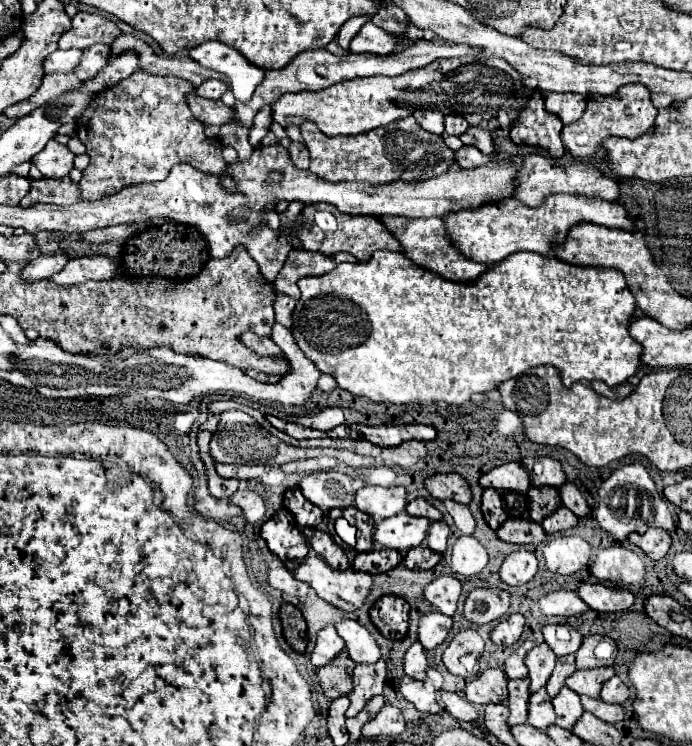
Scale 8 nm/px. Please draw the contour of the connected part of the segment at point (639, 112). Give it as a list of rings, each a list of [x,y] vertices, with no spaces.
[[[628,84],[624,88],[620,88],[620,92],[612,94],[612,96],[592,96],[588,98],[588,106],[582,114],[580,120],[568,124],[562,128],[562,142],[564,148],[578,160],[590,162],[590,164],[598,164],[598,166],[606,166],[606,158],[604,152],[600,150],[602,140],[610,138],[610,136],[624,136],[624,138],[638,138],[642,136],[656,118],[656,108],[650,100],[650,92],[644,84]]]

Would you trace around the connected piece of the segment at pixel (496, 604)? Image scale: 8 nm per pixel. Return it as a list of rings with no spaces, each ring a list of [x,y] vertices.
[[[476,588],[464,602],[464,618],[472,624],[488,624],[508,612],[510,594],[498,588]]]

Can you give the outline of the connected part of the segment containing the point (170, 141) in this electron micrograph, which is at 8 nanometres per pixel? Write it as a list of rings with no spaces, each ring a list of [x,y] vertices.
[[[134,72],[116,88],[94,98],[76,122],[76,134],[86,144],[86,154],[90,156],[90,164],[82,170],[80,180],[82,198],[98,200],[129,185],[162,181],[172,166],[180,162],[220,176],[226,170],[222,144],[204,136],[204,124],[186,106],[184,98],[192,90],[192,84],[174,76]]]

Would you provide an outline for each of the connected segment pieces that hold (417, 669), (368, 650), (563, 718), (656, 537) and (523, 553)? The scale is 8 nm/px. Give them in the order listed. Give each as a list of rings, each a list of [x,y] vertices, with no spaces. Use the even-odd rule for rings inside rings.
[[[414,642],[414,644],[408,648],[406,656],[404,656],[404,672],[406,672],[410,678],[414,678],[414,680],[424,680],[426,668],[428,668],[426,652],[424,652],[424,648],[422,648],[418,642]]]
[[[344,620],[344,622],[336,624],[336,632],[338,632],[338,636],[344,638],[346,650],[356,664],[372,664],[372,662],[380,660],[380,648],[378,648],[376,640],[356,620]]]
[[[566,686],[552,698],[552,704],[556,710],[556,726],[560,726],[564,730],[570,730],[584,712],[578,694]]]
[[[648,528],[644,534],[632,532],[628,536],[628,540],[634,546],[638,546],[650,560],[662,560],[672,544],[670,534],[666,530],[660,530],[660,528]]]
[[[518,550],[504,558],[498,574],[500,580],[508,586],[522,586],[534,578],[536,570],[538,570],[536,556],[528,550]]]

